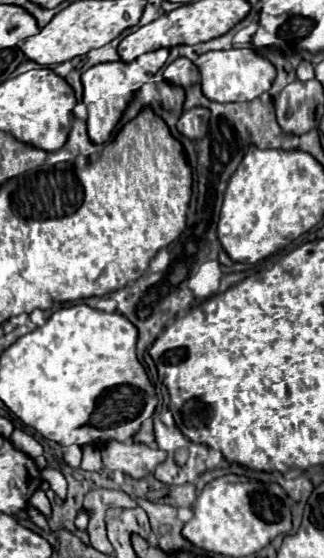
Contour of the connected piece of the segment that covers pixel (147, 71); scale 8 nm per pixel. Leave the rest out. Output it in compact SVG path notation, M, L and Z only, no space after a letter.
M156 49L150 53L140 55L138 59L124 63L124 61L114 61L114 63L98 63L90 67L82 75L82 85L84 85L84 103L88 107L88 135L94 143L104 143L112 135L116 123L120 121L126 105L130 103L132 95L136 89L140 89L168 59L168 49Z

